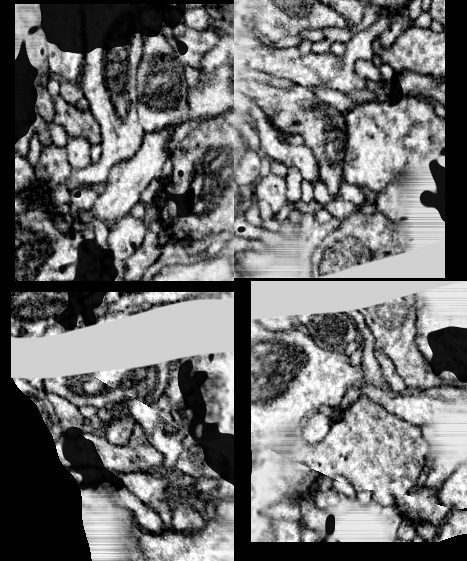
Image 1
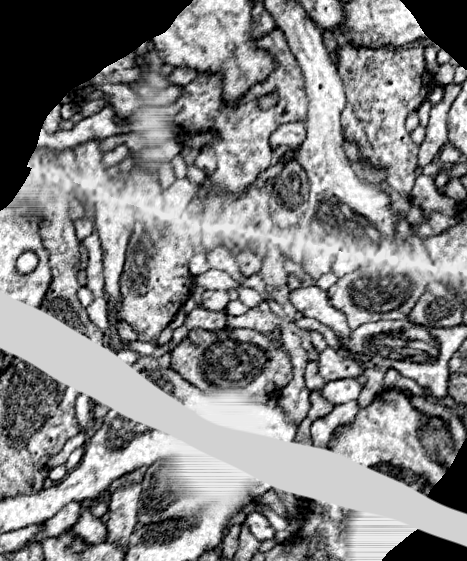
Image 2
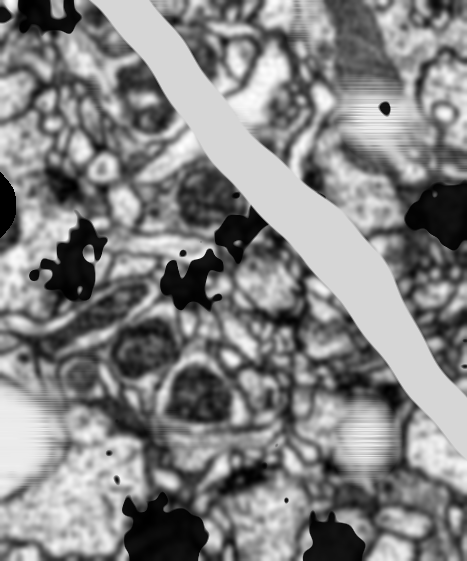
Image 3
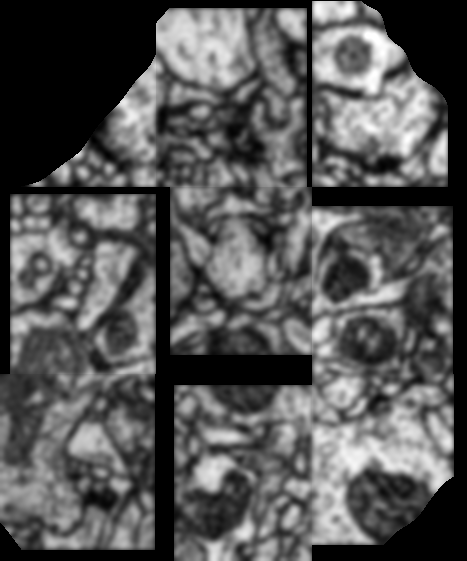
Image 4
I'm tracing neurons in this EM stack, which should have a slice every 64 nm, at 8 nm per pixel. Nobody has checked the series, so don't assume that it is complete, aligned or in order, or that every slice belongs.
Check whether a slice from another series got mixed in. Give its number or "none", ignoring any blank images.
none

